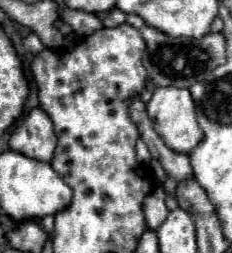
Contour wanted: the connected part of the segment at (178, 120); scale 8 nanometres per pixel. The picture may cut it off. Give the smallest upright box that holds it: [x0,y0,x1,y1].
[146,86,204,154]

